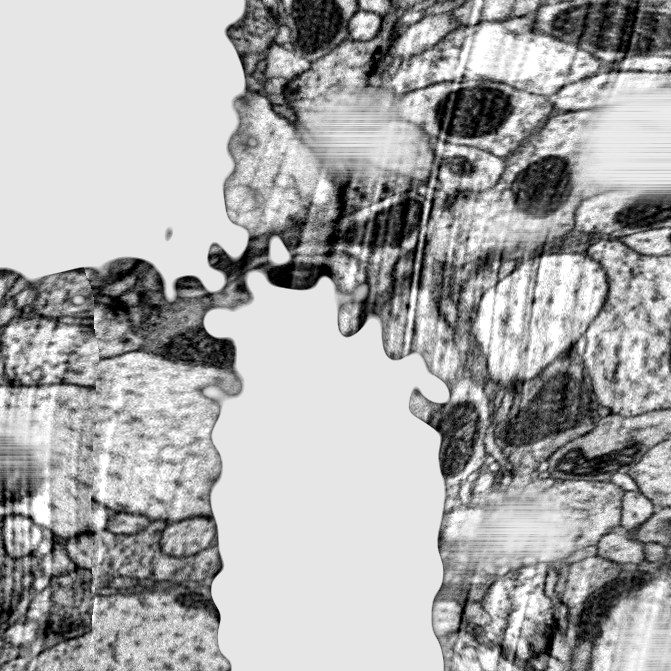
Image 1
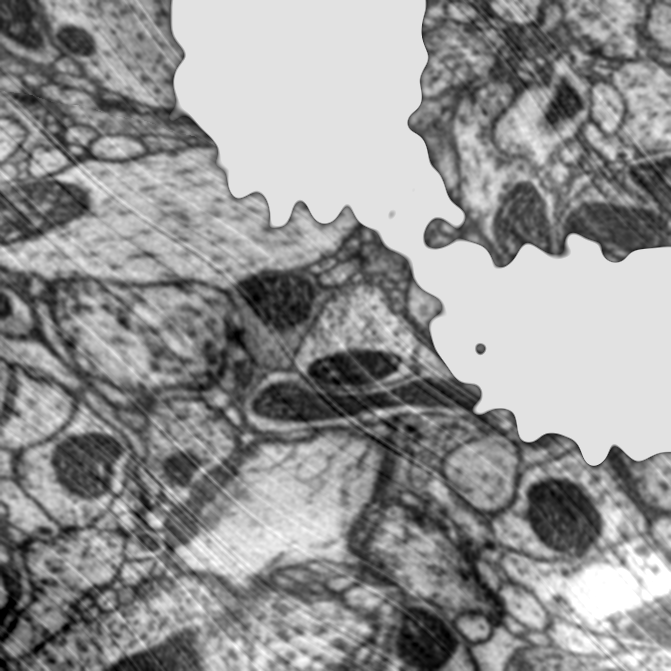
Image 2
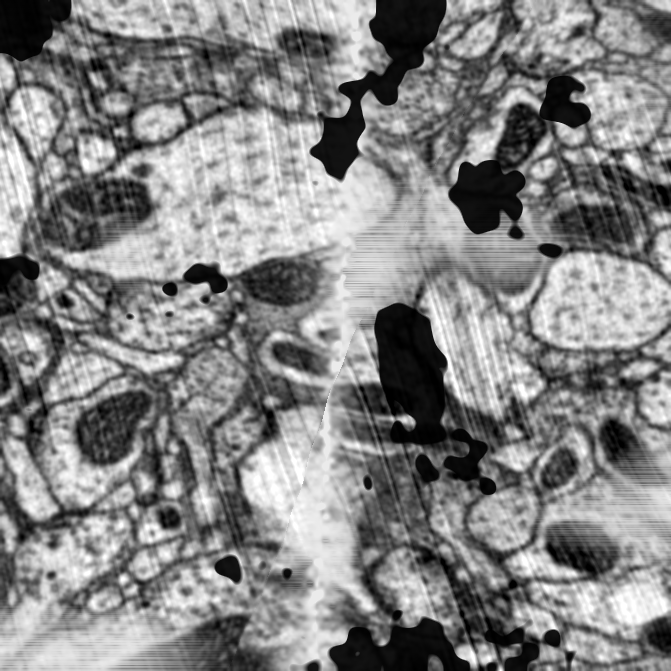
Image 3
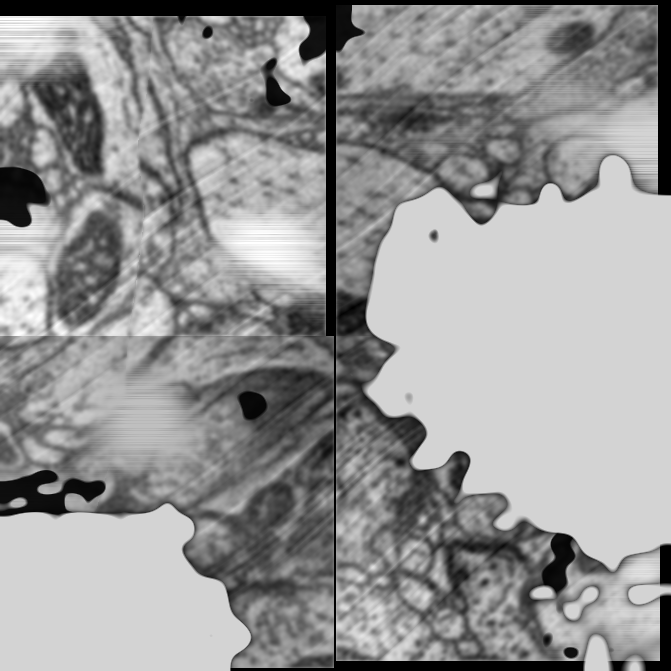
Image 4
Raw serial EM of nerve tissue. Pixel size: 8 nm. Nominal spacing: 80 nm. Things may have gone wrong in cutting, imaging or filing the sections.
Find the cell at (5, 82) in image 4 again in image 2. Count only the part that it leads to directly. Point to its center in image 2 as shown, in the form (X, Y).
(605, 109)

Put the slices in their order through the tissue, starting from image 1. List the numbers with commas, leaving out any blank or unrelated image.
1, 2, 3, 4

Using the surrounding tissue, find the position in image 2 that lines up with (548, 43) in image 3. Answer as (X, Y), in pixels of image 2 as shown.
(600, 20)

